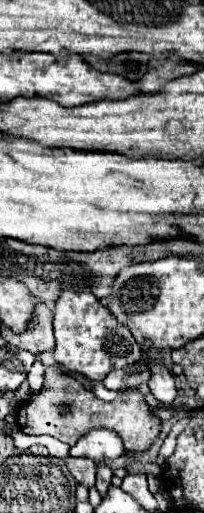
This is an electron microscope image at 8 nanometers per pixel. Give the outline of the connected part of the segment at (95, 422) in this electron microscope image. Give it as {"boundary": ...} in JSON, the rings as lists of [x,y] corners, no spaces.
{"boundary":[[[72,376],[70,388],[46,388],[24,402],[16,412],[16,420],[24,434],[50,434],[68,446],[74,446],[76,440],[88,434],[92,428],[110,428],[124,440],[126,452],[132,454],[146,452],[160,436],[160,418],[152,414],[152,408],[138,390],[126,390],[116,400],[104,402]]]}

